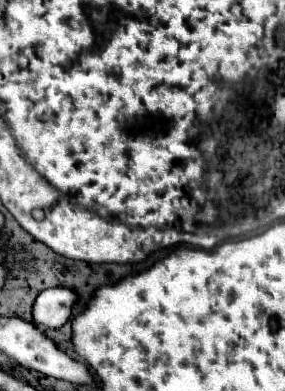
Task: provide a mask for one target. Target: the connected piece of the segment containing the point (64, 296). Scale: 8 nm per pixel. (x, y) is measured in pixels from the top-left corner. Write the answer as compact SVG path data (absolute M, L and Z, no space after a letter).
M50 287L44 289L34 303L34 323L58 329L62 327L70 315L72 307L76 305L78 295L66 287Z

